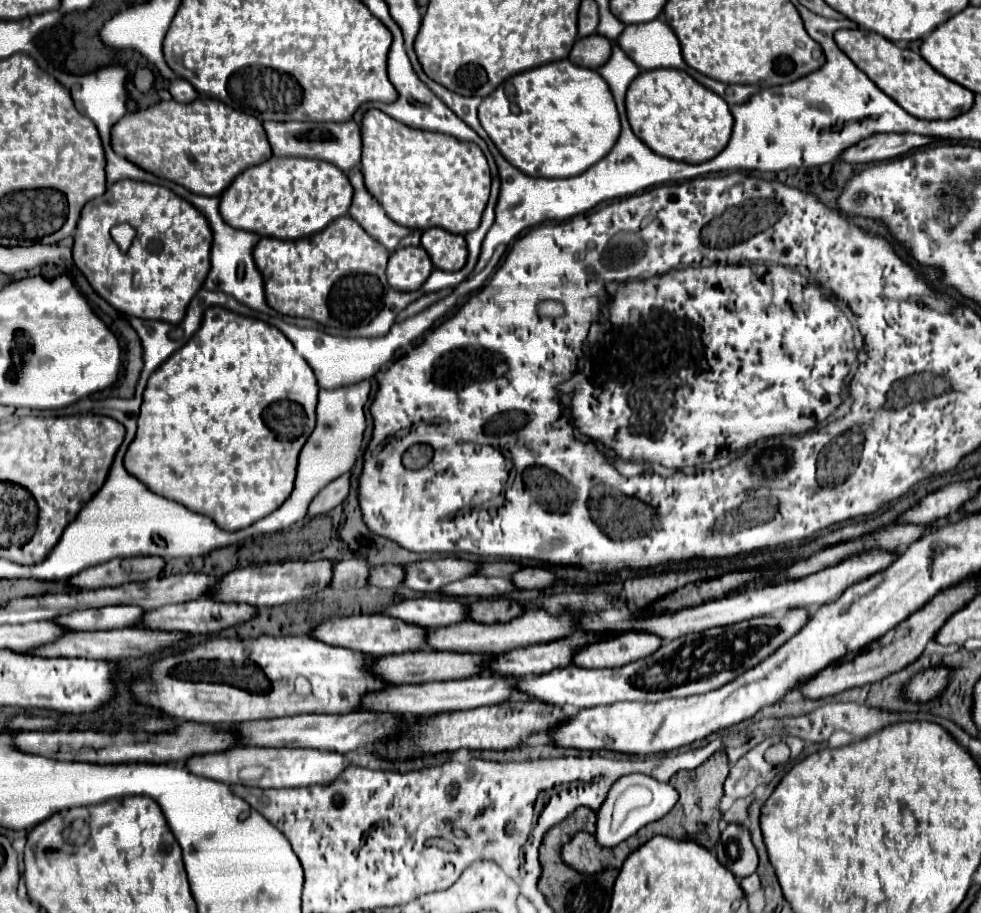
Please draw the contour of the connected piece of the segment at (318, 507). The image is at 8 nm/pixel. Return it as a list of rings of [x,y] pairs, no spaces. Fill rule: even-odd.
[[[350,474],[336,478],[336,482],[330,482],[324,490],[320,490],[320,494],[316,494],[306,516],[308,518],[320,516],[320,514],[326,514],[328,510],[336,508],[348,496],[348,488],[350,488]]]

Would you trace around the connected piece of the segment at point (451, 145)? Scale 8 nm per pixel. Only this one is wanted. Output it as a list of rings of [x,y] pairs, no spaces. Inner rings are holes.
[[[376,108],[364,114],[360,130],[364,184],[392,222],[418,230],[438,226],[450,234],[468,234],[480,226],[492,180],[488,162],[474,142],[408,128]],[[468,194],[472,194],[472,206],[466,202]]]

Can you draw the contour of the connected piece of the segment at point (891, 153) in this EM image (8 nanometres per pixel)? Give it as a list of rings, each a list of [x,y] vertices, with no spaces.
[[[878,134],[848,148],[842,154],[842,160],[852,164],[882,162],[882,160],[898,158],[916,148],[924,148],[936,140],[938,138],[934,136],[920,136],[920,134]]]

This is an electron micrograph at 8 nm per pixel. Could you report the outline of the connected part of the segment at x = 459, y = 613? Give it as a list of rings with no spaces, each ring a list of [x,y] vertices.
[[[412,598],[412,600],[400,600],[398,604],[392,604],[380,614],[398,618],[406,624],[416,624],[422,628],[440,628],[450,626],[456,622],[466,620],[466,606],[456,600],[440,600],[440,598]]]

